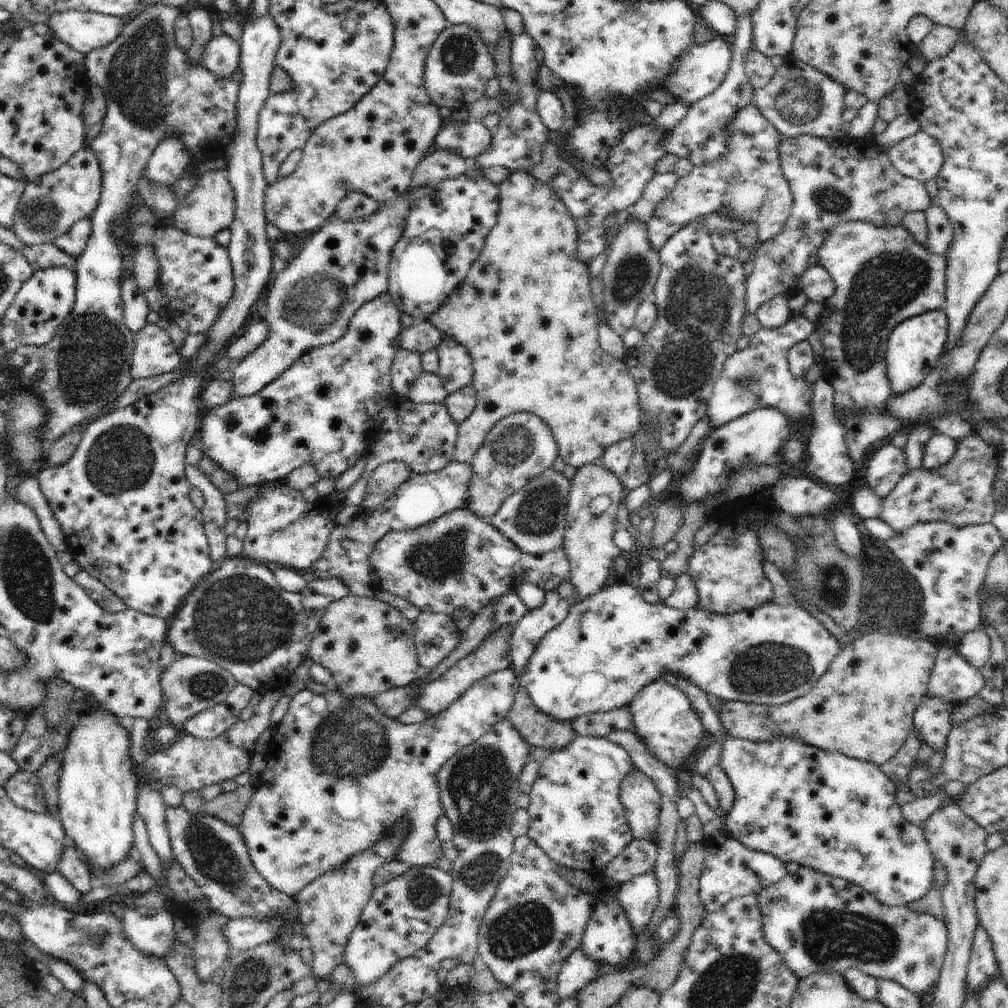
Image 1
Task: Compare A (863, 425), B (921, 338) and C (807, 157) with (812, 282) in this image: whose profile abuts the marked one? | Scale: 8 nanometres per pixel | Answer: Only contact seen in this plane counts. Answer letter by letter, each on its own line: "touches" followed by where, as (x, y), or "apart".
A: touches (831, 277)
B: apart
C: touches (803, 274)

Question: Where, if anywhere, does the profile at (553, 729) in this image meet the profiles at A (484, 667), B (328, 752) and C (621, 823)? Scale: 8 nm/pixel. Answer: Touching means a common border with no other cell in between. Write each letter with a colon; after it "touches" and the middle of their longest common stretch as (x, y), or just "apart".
A: apart
B: touches (512, 702)
C: touches (566, 746)

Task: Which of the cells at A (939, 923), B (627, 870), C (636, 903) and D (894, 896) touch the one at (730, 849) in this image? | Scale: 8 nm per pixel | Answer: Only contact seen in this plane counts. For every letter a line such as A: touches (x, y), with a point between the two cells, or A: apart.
A: touches (772, 884)
B: apart
C: apart
D: touches (758, 850)

